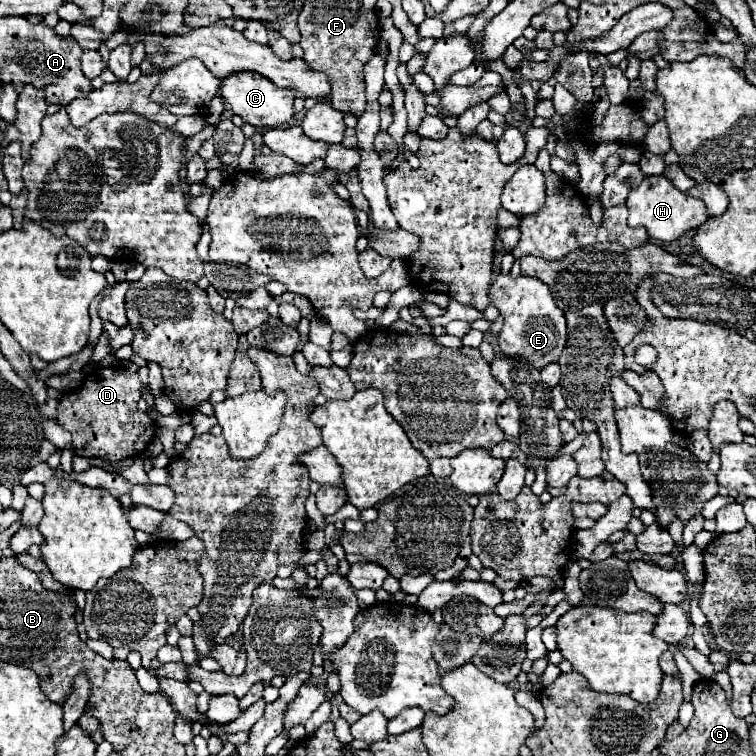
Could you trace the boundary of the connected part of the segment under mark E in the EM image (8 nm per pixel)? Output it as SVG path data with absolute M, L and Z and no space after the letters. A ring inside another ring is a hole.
M497 274L497 280L489 288L489 298L499 308L499 314L505 318L503 330L497 336L499 348L505 356L525 358L537 370L543 370L543 366L559 360L567 342L565 314L555 304L549 288L541 280Z

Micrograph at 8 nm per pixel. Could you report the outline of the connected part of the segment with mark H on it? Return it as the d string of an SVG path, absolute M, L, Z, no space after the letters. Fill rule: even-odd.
M649 176L649 178L645 178L635 190L629 192L629 198L627 198L625 204L629 208L629 222L627 224L631 228L637 228L637 226L647 228L649 238L663 240L663 242L677 240L681 234L685 234L687 230L699 228L707 220L703 202L693 198L693 196L689 196L689 194L679 192L663 176Z

